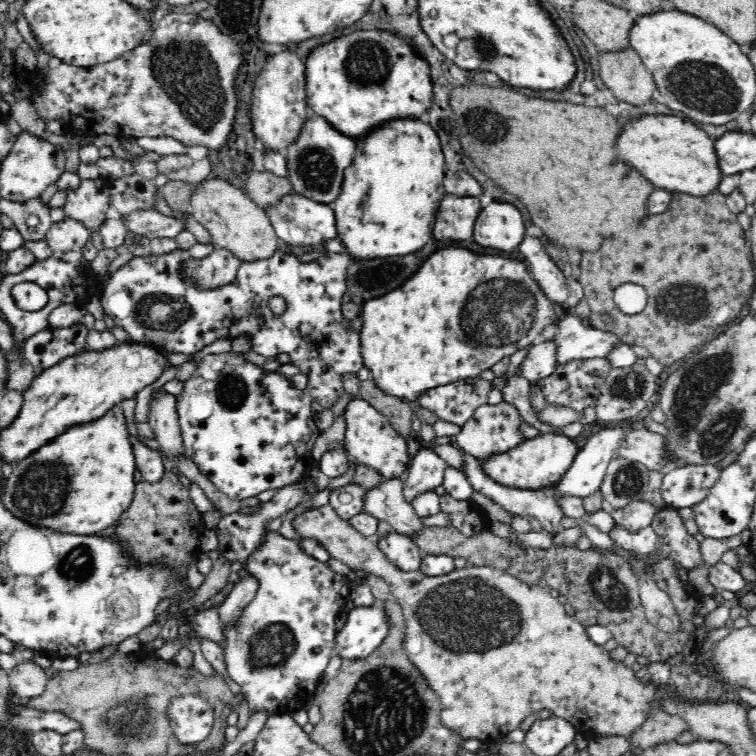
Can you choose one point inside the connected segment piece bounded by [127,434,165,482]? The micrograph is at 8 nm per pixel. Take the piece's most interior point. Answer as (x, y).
(149, 462)

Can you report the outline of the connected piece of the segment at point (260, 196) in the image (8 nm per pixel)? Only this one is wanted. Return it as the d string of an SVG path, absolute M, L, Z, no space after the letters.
M252 169L242 184L247 196L261 207L294 192L289 180L275 176L269 171L256 172Z

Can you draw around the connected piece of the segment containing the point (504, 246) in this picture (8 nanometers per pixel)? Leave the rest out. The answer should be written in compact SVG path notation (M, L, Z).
M493 202L481 208L473 236L478 246L498 252L514 252L525 237L521 212L512 204Z

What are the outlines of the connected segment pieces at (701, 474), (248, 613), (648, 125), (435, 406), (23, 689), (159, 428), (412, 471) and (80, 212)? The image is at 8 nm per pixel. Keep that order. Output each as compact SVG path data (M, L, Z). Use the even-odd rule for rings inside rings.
M717 463L672 469L664 475L661 490L664 500L673 509L699 503L718 482L722 471Z
M278 530L264 535L264 542L247 558L244 568L259 585L240 619L242 624L238 630L226 629L228 673L241 684L252 709L262 709L271 715L291 714L315 694L334 655L334 638L337 634L334 620L348 602L352 584L342 574L334 572L326 562L306 554L300 540L285 538Z
M646 112L642 116L632 116L626 120L624 130L620 130L616 142L614 142L618 154L622 160L630 166L634 166L642 176L654 182L656 188L672 193L685 193L693 196L705 196L712 193L718 187L721 172L717 166L713 139L704 132L696 122L680 116L657 114Z
M480 379L469 384L460 381L424 391L419 398L422 408L434 412L440 420L464 426L481 404L496 404L502 391L492 388L490 381Z
M20 661L18 666L8 671L10 686L12 691L18 692L18 695L30 700L39 696L46 690L49 676L46 670L32 661Z
M164 388L154 390L149 403L149 425L156 433L163 452L170 458L172 455L183 455L183 439L177 396L166 392Z
M430 446L421 447L412 455L408 470L404 475L402 490L404 501L411 505L418 496L442 486L447 468L446 461L437 455Z
M96 177L82 180L76 190L68 192L64 213L81 221L88 229L102 225L111 204L113 180Z

